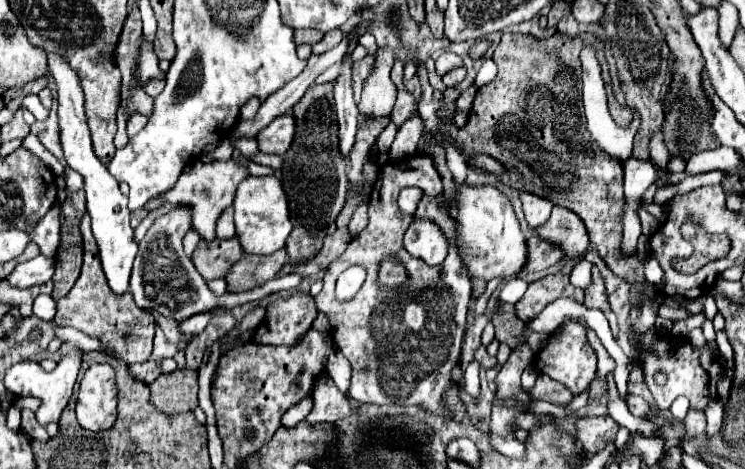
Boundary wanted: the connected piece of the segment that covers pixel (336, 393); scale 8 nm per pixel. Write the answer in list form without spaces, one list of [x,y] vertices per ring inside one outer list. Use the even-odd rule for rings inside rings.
[[[322,371],[318,375],[312,399],[314,399],[314,407],[306,417],[308,423],[322,423],[322,421],[334,423],[334,421],[352,417],[356,411],[356,407],[352,407],[350,403],[350,397],[334,385],[328,371]]]

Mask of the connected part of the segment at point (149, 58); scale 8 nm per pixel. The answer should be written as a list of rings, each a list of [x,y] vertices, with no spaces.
[[[146,39],[142,41],[142,51],[140,51],[138,63],[140,63],[140,81],[142,83],[148,81],[148,77],[164,77],[164,73],[160,75],[160,69],[158,69],[158,57]]]

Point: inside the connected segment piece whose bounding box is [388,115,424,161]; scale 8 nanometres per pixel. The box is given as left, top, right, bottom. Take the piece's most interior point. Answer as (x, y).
(406, 141)

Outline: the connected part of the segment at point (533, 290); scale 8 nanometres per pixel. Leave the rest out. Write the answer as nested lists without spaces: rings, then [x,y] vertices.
[[[552,273],[544,279],[538,279],[530,283],[530,289],[524,293],[524,297],[516,303],[516,313],[522,321],[534,319],[548,303],[552,303],[558,297],[570,297],[578,302],[583,302],[584,290],[578,290],[570,283],[570,273]]]

